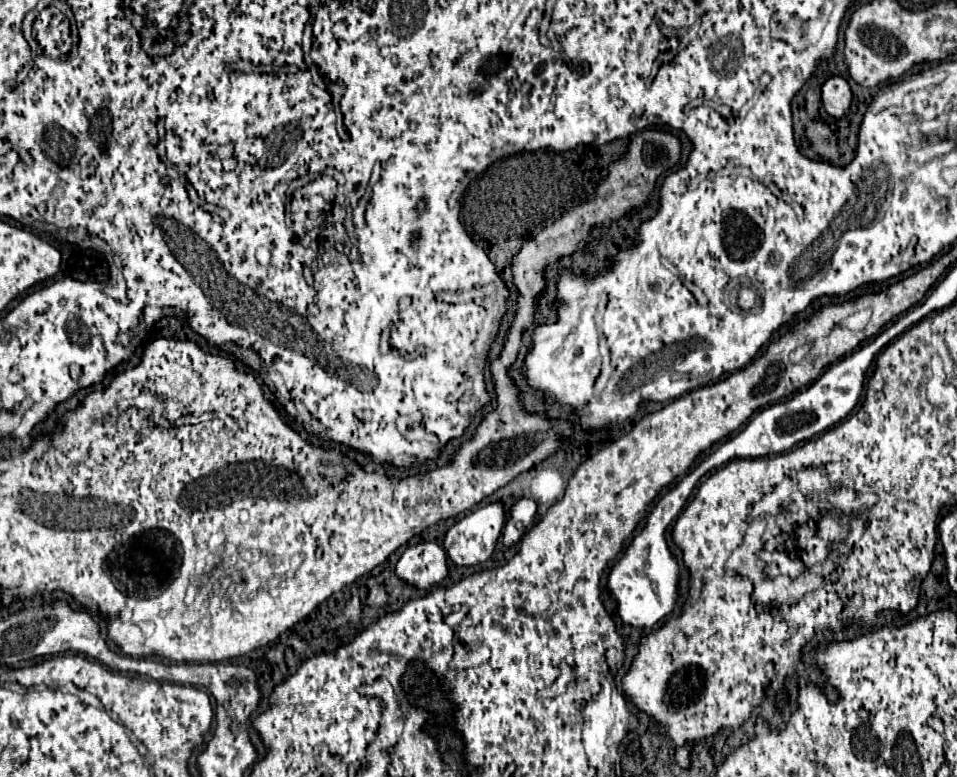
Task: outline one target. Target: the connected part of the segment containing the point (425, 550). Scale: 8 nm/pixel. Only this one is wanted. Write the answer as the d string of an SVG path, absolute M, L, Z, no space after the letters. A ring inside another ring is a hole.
M434 542L410 546L398 560L396 574L416 588L430 590L446 578L446 552Z

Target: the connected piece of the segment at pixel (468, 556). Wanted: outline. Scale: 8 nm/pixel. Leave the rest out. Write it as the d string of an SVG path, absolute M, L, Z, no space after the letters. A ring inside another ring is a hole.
M502 504L478 508L470 516L454 524L444 540L444 548L456 566L474 566L486 562L500 538L506 520ZM496 530L496 534L492 534Z

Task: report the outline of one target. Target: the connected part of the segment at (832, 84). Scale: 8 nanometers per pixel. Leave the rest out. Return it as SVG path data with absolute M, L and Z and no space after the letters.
M840 76L828 78L822 86L822 102L832 118L842 118L852 102L852 92L848 82L842 80Z

